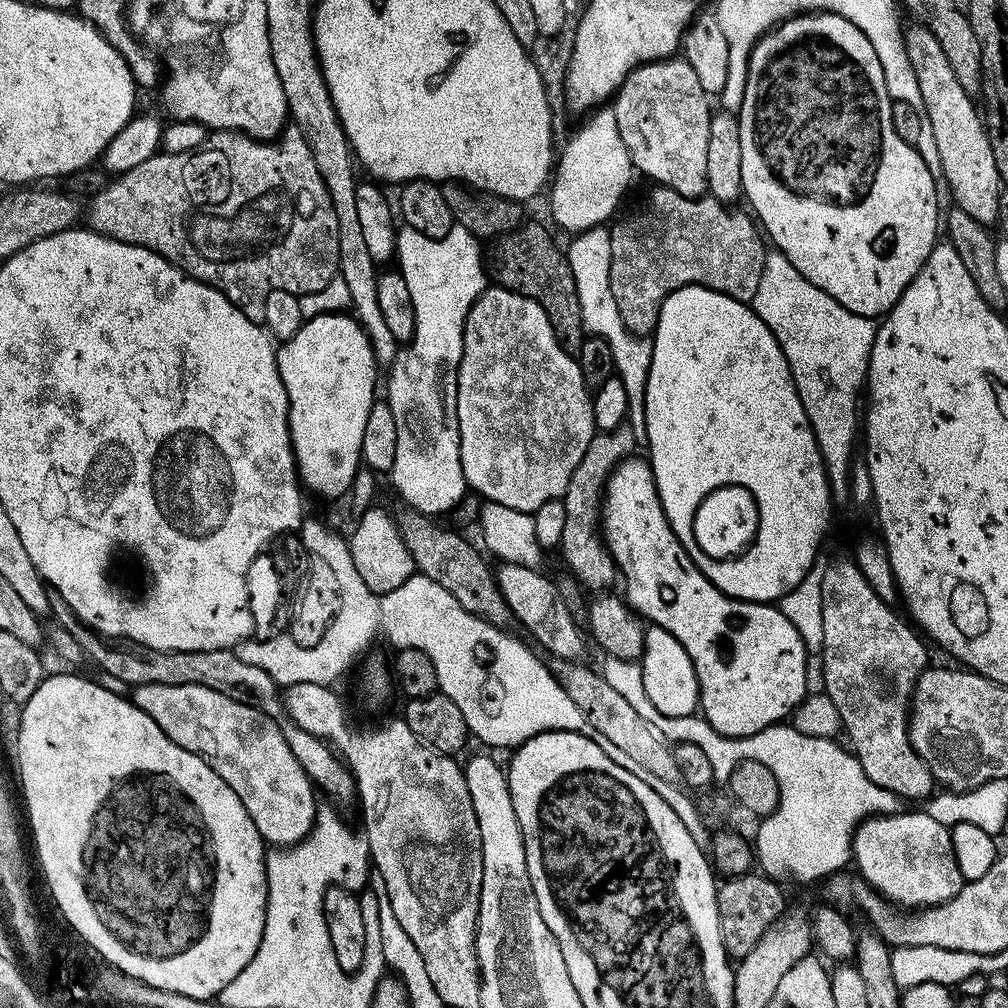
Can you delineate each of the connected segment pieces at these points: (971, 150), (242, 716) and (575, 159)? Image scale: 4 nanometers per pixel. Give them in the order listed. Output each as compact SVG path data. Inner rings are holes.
M915 27L904 28L904 49L914 66L918 90L922 90L922 115L926 127L938 145L938 158L942 158L943 183L948 184L952 191L955 205L970 214L970 218L985 226L995 225L1002 185L998 166L994 166L994 150L990 150L990 138L981 109L954 75L954 63L948 60L949 49L934 38L930 29Z
M138 684L131 689L130 699L178 746L203 756L204 760L238 794L242 806L246 806L246 814L254 822L258 834L268 846L287 846L297 844L308 835L312 823L316 820L318 801L314 785L308 775L298 766L298 758L294 758L290 746L286 746L286 738L282 738L282 730L274 721L268 719L259 708L251 708L242 702L234 702L234 698L226 698L226 694L218 694L218 690L206 690L206 686L166 686L165 684Z
M601 106L588 118L565 146L556 168L556 181L552 184L552 220L561 224L569 234L607 225L617 215L616 207L634 177L632 159L622 134L618 132L612 107Z

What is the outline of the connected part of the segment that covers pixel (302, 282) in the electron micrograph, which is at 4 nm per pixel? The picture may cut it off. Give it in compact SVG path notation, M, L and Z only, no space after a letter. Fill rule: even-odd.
M295 126L285 127L275 142L254 140L243 132L213 131L207 137L206 143L192 152L163 151L148 158L140 166L117 175L97 196L91 197L89 204L92 205L89 208L87 205L86 208L86 224L91 231L97 232L99 236L108 236L111 240L142 246L146 250L156 252L170 261L173 266L183 270L187 276L192 276L211 288L217 288L231 304L238 306L238 310L242 310L242 314L246 314L246 318L250 318L250 322L258 325L264 323L266 298L272 290L286 290L295 294L322 290L339 273L338 217L327 186L315 165L310 146Z

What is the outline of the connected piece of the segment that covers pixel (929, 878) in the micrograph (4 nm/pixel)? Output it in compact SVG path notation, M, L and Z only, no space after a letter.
M927 810L920 812L897 811L895 814L873 814L860 821L852 834L852 860L860 871L865 885L885 901L897 900L904 910L919 910L933 904L942 904L960 893L966 881L958 870L949 825L934 822Z

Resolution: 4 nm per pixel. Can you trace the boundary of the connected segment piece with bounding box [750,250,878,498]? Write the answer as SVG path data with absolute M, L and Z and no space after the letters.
M775 250L764 257L762 266L762 282L758 282L758 294L750 301L750 307L766 322L770 334L778 342L786 362L790 366L790 374L794 386L798 390L798 398L802 402L802 410L806 410L806 418L816 435L818 450L822 454L824 469L828 475L828 485L832 487L833 497L847 497L848 478L852 475L854 457L852 446L858 442L858 412L856 416L856 399L861 399L862 389L868 374L868 359L874 346L877 321L871 316L859 316L846 306L839 304L830 294L818 290L798 270L794 270L794 262L786 258L786 254Z

